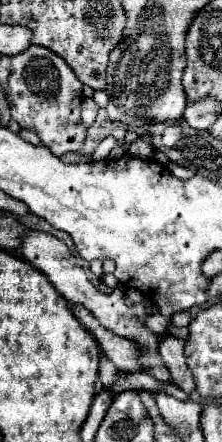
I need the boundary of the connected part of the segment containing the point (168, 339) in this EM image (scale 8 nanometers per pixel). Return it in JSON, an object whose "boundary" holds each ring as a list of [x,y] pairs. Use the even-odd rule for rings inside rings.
{"boundary":[[[162,334],[160,338],[160,356],[168,364],[170,376],[178,388],[182,388],[186,394],[192,394],[196,388],[194,374],[190,372],[186,358],[184,358],[184,340],[172,336],[172,334]]]}

